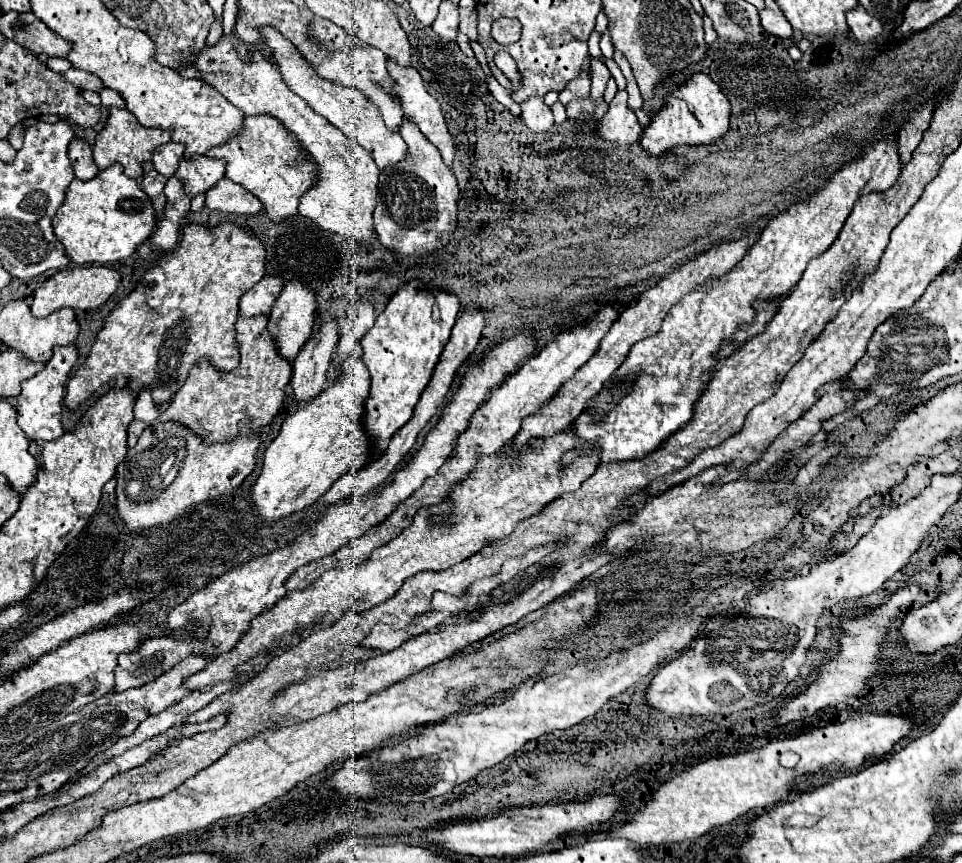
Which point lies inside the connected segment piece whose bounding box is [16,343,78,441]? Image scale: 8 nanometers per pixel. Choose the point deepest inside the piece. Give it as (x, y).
(40, 405)

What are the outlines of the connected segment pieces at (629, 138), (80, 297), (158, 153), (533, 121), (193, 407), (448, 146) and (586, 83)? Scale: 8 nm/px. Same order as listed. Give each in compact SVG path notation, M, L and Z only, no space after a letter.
M626 89L618 91L616 97L610 101L608 113L600 119L598 135L610 143L618 145L632 145L640 139L642 127L634 111L628 109L628 93Z
M106 265L62 269L36 289L34 301L32 301L32 313L36 317L48 317L60 307L70 307L74 311L90 311L100 307L118 289L118 285L120 285L120 273Z
M166 143L166 145L160 145L156 151L154 151L154 157L152 157L152 165L154 169L164 175L164 177L172 177L178 169L178 163L180 159L184 157L184 147L182 143Z
M530 97L530 101L524 101L520 117L528 125L528 129L536 133L546 131L554 125L554 115L542 97Z
M238 315L236 331L240 343L240 367L228 373L220 373L210 365L210 361L198 361L198 365L190 369L182 389L174 395L170 407L162 413L160 421L180 421L198 433L204 441L220 443L238 435L238 423L244 417L254 421L254 429L258 433L274 419L282 407L284 387L292 377L292 365L278 353L276 341L268 331L268 317Z
M388 59L386 61L386 69L388 69L388 75L392 77L394 81L394 93L402 99L402 107L404 107L404 113L420 127L422 135L438 147L444 163L448 167L452 167L452 159L454 159L454 139L452 135L448 133L448 127L446 127L446 121L442 117L442 111L440 111L440 105L438 101L424 89L424 83L422 83L422 77L418 75L418 71L414 67L400 67L394 59Z
M582 73L582 77L576 77L574 81L570 81L570 85L566 85L564 91L560 91L560 103L566 105L574 97L588 97L590 83L592 83L590 75L588 73Z

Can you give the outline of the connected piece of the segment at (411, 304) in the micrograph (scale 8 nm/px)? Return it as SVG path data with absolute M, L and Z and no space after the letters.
M418 279L402 285L362 339L364 363L372 375L364 425L380 451L388 447L394 431L410 421L460 311L460 301L454 293L444 293L438 287L430 291L426 287L428 285Z

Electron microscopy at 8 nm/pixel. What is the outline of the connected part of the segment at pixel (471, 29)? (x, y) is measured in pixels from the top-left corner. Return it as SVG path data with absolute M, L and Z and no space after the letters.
M460 7L460 31L468 35L470 41L476 41L478 31L476 31L476 9L466 9Z

